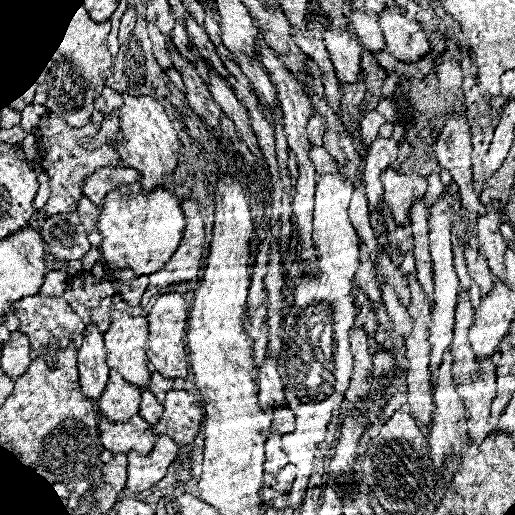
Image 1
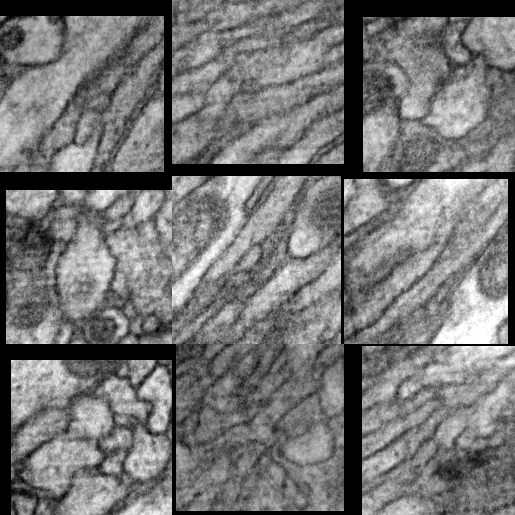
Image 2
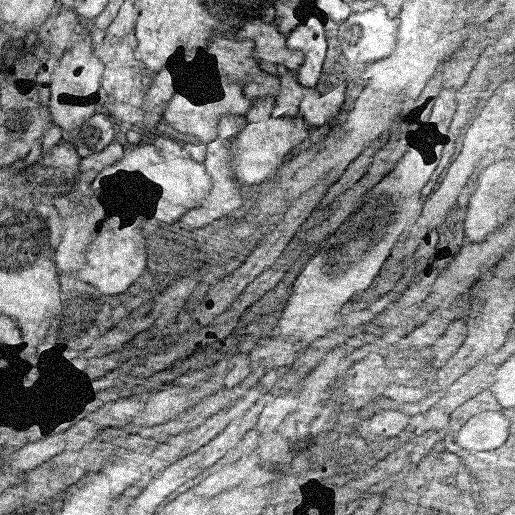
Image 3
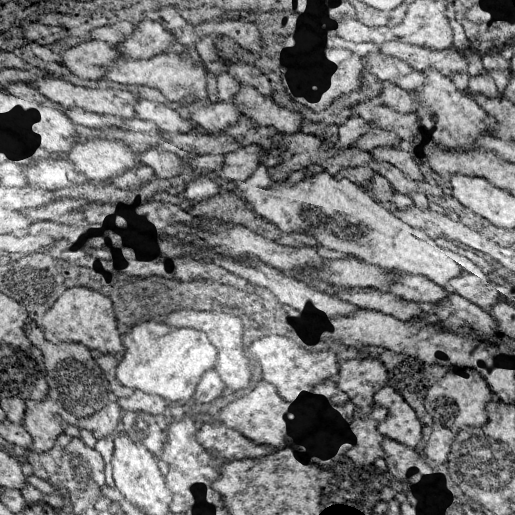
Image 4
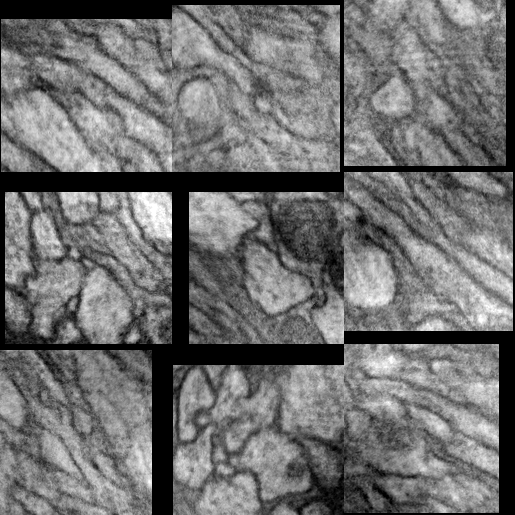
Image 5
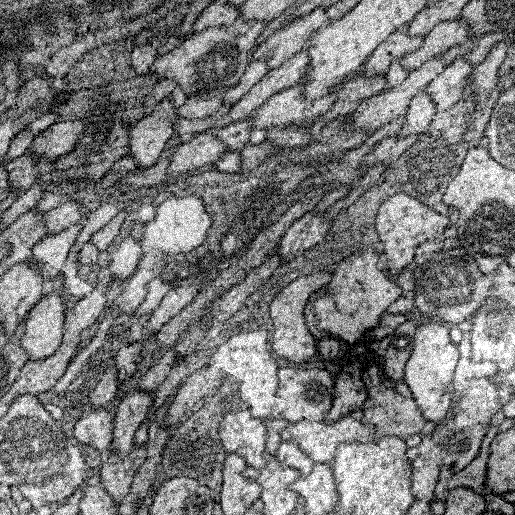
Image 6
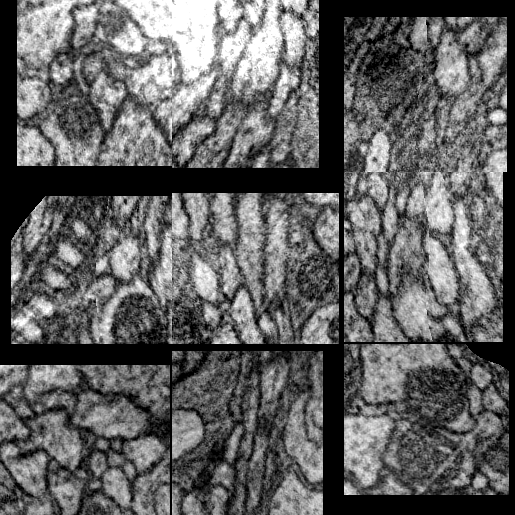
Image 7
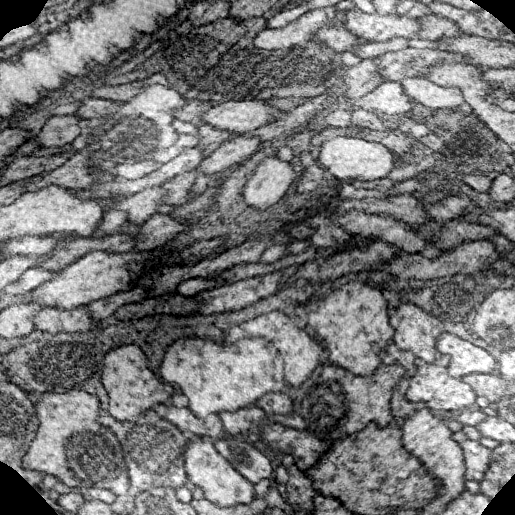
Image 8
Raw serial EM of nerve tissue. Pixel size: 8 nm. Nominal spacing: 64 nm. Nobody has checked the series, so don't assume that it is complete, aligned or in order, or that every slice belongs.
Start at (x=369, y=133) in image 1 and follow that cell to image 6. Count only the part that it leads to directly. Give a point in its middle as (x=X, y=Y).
(x=195, y=108)

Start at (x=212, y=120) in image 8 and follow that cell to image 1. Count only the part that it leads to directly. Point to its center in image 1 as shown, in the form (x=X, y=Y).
(x=381, y=153)

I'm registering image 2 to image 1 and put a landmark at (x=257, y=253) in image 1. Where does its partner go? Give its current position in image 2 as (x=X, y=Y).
(x=410, y=269)

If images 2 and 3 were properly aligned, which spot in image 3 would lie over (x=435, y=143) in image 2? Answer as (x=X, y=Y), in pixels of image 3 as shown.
(x=94, y=300)

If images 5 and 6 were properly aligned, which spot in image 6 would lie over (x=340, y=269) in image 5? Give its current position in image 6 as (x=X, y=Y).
(x=475, y=238)

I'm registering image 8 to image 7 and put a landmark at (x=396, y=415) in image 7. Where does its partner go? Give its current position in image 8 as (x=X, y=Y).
(x=109, y=422)

